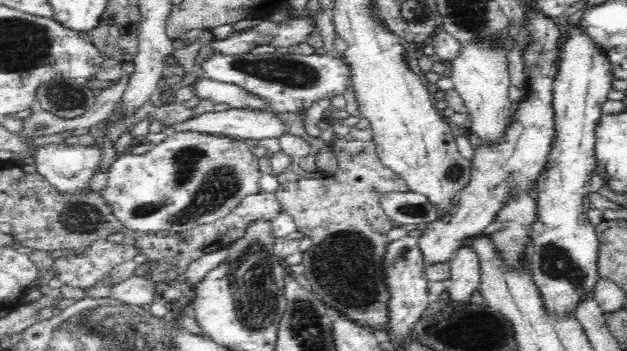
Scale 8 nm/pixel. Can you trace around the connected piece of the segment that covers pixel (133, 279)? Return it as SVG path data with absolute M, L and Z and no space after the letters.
M134 275L116 284L108 298L116 300L128 306L136 306L146 308L154 296L156 284L150 279L150 275Z

